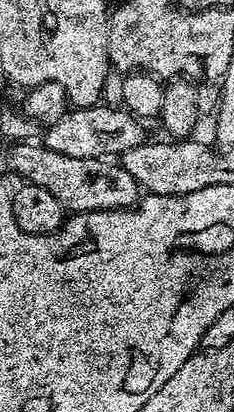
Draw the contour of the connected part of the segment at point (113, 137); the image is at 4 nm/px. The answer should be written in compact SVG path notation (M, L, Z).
M106 104L80 106L68 109L52 126L46 127L47 135L41 138L42 145L53 148L53 152L62 152L64 156L82 158L101 158L104 156L122 156L129 148L137 148L145 141L144 123L130 110Z

